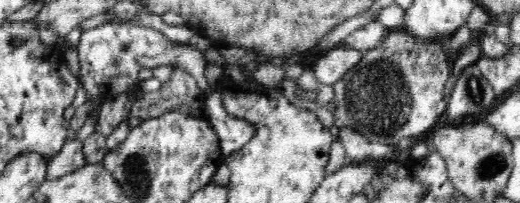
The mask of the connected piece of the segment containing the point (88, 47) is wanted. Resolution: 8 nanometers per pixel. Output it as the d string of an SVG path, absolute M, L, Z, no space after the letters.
M115 19L113 23L82 31L78 44L79 64L81 65L80 82L86 93L86 103L95 99L109 99L126 91L130 85L139 83L138 74L143 68L173 66L189 73L197 81L198 89L205 95L210 92L206 77L207 65L205 54L188 44L177 45L158 30L143 29L131 23Z

